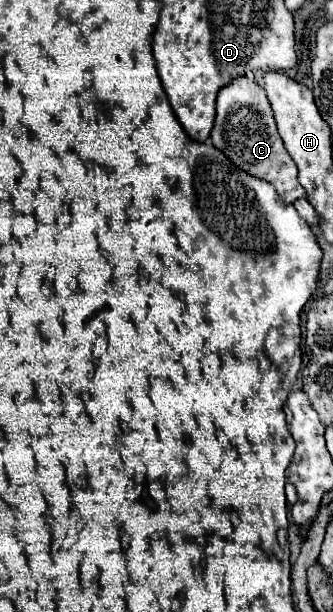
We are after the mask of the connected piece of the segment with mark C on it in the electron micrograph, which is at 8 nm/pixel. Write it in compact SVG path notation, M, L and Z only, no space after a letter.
M242 75L218 93L212 143L220 151L224 151L226 157L242 171L272 183L286 203L294 203L296 199L306 197L304 187L296 179L296 165L278 135L266 91L254 81L254 77Z

